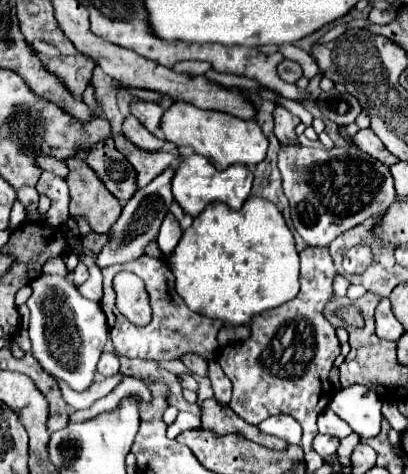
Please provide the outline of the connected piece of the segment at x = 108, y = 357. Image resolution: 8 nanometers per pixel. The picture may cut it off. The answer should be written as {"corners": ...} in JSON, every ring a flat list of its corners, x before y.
{"corners":[[102,353,100,361,98,361,98,373,104,377,116,375,120,371,120,361,116,353]]}

